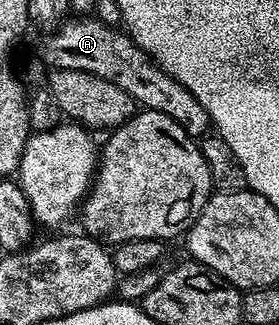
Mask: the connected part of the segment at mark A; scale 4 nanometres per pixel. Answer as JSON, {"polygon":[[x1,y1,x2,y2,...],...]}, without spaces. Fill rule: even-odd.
{"polygon":[[98,18,73,19,77,20,66,19,58,23,50,31,54,32,41,44,41,60,45,64,50,64,48,66,50,69,83,70,87,74,107,78,107,82,115,82,119,90,127,90,127,94,131,94,134,105,151,112,167,114,167,118,183,126,188,136,201,138,210,131,211,121,207,110,199,106,199,98,195,98,195,94,191,94,187,86,171,78,171,74,164,72,135,43,128,31,105,24]]}

